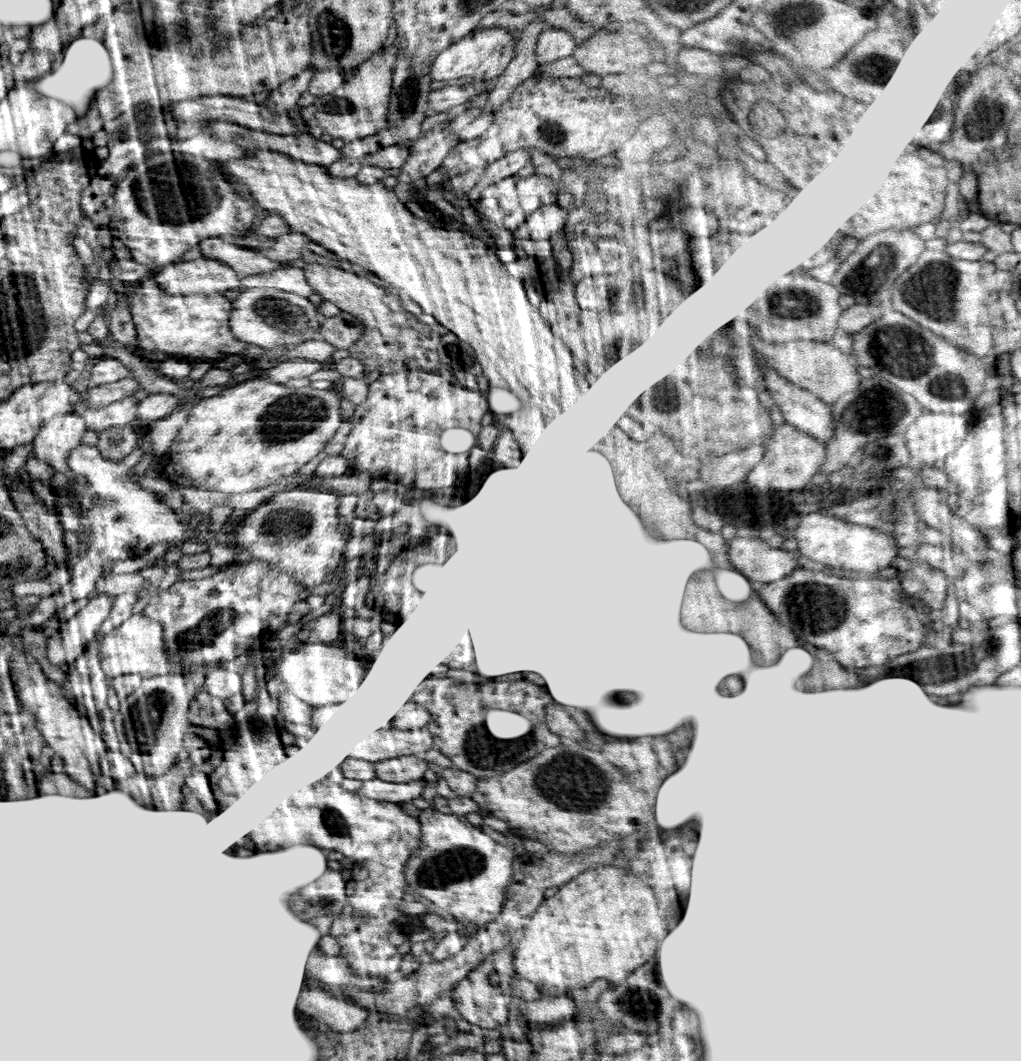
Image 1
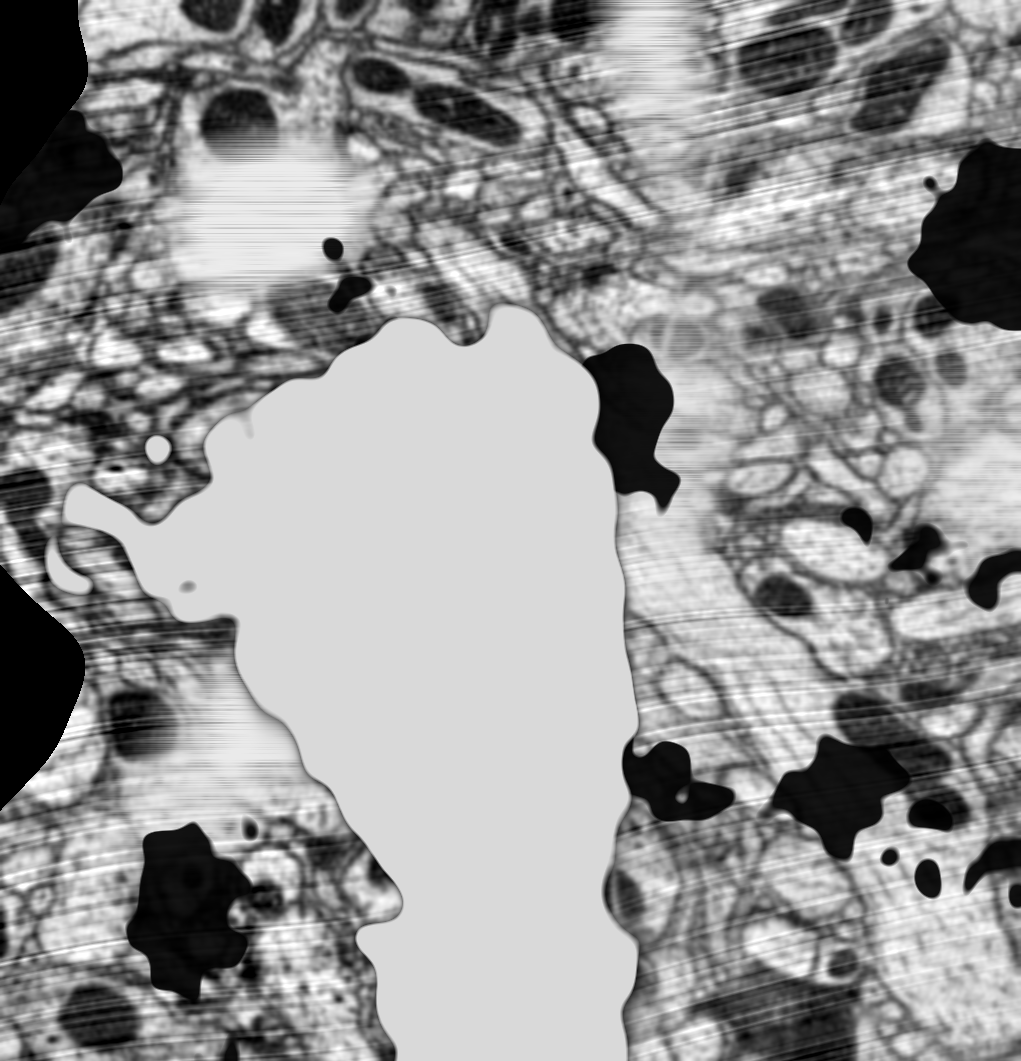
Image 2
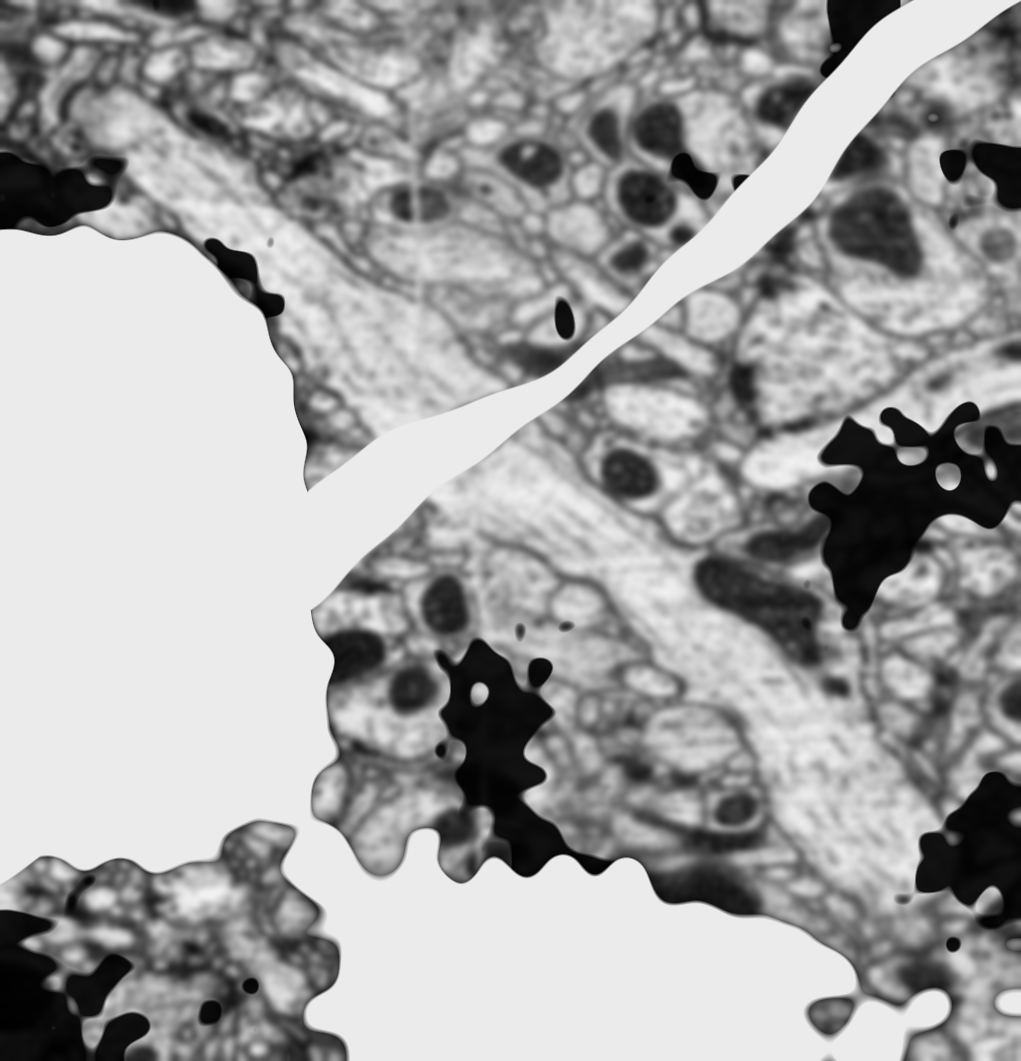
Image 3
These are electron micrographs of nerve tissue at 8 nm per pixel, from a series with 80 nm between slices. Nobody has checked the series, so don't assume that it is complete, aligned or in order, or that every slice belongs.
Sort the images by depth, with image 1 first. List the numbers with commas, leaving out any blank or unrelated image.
1, 3, 2

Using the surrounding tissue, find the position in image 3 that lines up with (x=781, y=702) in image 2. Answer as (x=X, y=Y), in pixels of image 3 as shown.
(x=651, y=586)

